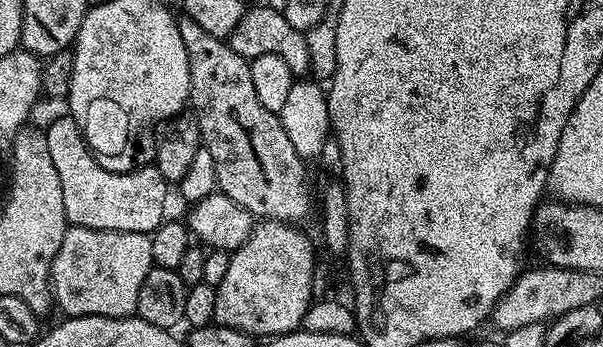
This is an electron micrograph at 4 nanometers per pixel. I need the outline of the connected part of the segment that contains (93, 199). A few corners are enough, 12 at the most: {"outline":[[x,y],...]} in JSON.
{"outline":[[70,114],[45,128],[68,225],[155,231],[169,185],[110,172]]}

